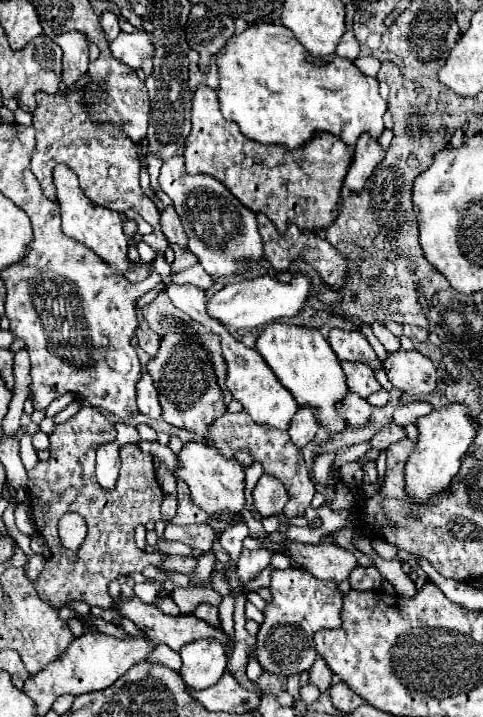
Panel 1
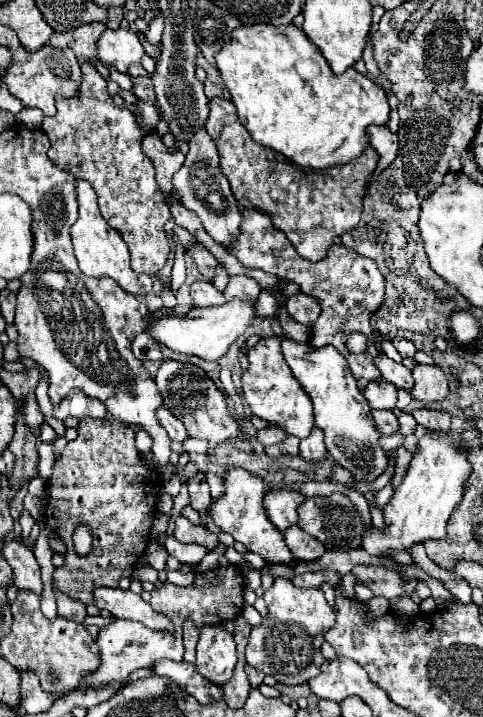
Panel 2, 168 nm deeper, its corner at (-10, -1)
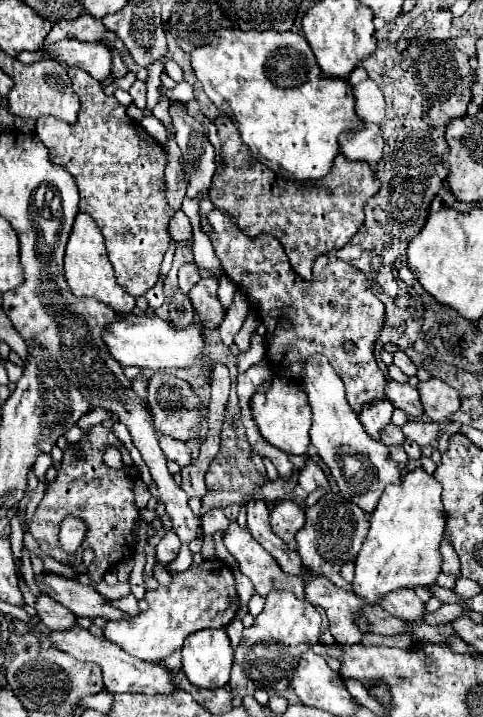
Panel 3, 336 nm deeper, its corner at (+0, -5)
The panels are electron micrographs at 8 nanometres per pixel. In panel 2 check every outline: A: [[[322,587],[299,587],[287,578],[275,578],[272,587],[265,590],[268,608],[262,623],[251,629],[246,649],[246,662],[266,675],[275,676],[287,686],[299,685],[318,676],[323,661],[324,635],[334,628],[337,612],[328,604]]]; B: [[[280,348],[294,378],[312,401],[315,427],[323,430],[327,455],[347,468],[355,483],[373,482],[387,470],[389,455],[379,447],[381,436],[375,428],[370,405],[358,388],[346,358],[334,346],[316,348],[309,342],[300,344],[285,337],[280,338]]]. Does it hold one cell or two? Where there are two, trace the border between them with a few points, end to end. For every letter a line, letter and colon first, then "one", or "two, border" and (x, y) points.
A: one
B: one

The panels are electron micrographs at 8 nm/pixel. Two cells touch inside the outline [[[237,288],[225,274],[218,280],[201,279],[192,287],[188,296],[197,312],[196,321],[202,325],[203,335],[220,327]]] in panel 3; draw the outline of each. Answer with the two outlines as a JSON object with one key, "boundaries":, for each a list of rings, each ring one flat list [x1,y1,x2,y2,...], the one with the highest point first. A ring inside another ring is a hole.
{"boundaries":[[[225,274,218,279,218,284,218,290,216,290,216,294,218,294,218,300,222,302,222,305,225,308,229,308,233,302,234,295,238,290,238,287]],[[201,279,188,294,197,312,196,321,202,325,203,335,209,330,219,328,227,313,227,308,218,300,216,294,218,285,218,280]]]}

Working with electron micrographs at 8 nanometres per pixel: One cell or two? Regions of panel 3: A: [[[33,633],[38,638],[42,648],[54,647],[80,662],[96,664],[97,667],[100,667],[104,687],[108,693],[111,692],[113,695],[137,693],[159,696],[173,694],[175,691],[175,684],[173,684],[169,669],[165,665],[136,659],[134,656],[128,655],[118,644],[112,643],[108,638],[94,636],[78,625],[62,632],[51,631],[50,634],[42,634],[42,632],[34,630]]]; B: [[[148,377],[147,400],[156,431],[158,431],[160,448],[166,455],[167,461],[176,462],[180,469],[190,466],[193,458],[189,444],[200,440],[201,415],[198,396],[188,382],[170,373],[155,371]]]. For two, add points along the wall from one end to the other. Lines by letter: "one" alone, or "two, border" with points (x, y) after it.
A: one
B: two, border (158, 433), (164, 433), (188, 444)

